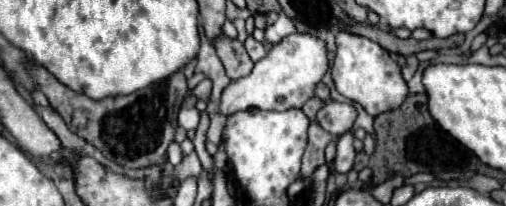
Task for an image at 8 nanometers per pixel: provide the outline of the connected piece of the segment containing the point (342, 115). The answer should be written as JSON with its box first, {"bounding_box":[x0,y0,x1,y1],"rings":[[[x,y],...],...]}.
{"bounding_box":[317,101,357,135],"rings":[[[325,101],[325,105],[317,111],[317,123],[331,135],[343,135],[351,129],[357,113],[353,105],[349,103],[337,103],[337,101]]]}

